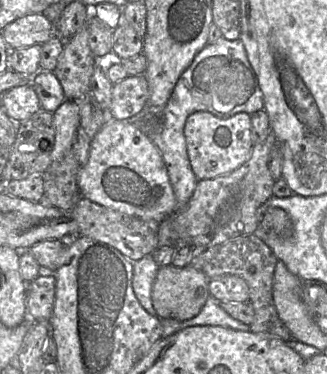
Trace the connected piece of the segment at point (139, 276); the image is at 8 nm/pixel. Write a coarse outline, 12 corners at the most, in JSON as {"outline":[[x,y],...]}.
{"outline":[[153,254],[133,263],[132,288],[141,306],[157,316],[151,299],[159,266]]}

